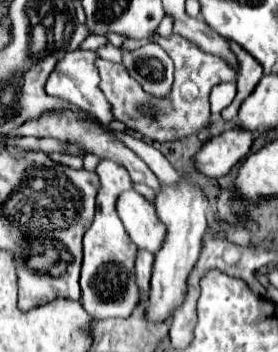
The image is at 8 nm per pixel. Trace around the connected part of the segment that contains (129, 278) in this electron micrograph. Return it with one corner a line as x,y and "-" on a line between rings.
101,159
95,173
99,177
99,191
96,196
95,221
83,237
81,303
95,319
129,317
139,301
139,287
133,275
133,259
137,247
127,237
127,231
115,211
115,201
119,197
119,191
123,193
131,189
131,177
127,169
123,169
123,165
111,159

